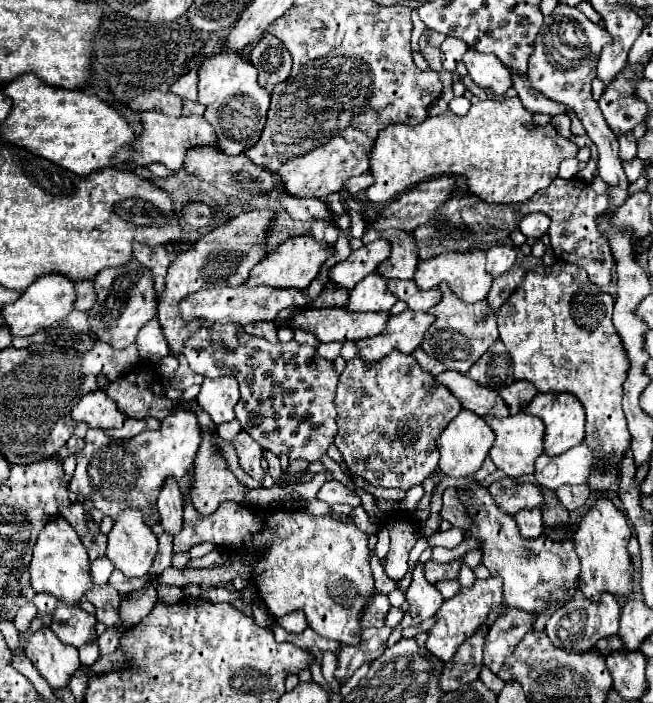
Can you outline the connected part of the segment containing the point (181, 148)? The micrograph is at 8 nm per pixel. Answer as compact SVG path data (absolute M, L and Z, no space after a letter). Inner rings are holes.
M142 112L142 132L140 136L132 142L134 146L134 160L128 160L128 168L138 168L138 166L148 166L154 162L164 164L166 168L170 168L172 172L180 170L184 164L184 156L186 150L192 146L204 146L204 144L212 144L216 146L216 134L214 128L206 122L204 116L180 116L180 118L172 118L166 116L162 112Z

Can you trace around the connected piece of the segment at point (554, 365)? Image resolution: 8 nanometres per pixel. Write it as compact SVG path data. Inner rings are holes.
M560 260L544 272L528 272L518 290L498 310L498 332L512 356L514 378L532 382L538 392L568 392L582 402L586 410L586 444L592 448L592 454L600 458L600 464L610 472L602 474L600 480L588 480L592 494L618 490L620 456L628 452L632 442L622 412L622 384L624 376L628 376L628 356L624 356L620 336L616 336L616 328L612 328L612 310L614 298L606 290L594 286L582 268L564 264Z

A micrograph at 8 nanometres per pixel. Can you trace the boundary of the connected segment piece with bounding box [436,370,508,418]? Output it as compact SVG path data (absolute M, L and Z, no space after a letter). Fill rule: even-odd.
M446 370L440 376L436 376L436 382L444 384L460 400L462 408L472 410L478 416L486 416L486 414L496 418L508 416L508 404L500 398L496 390L478 384L464 374Z

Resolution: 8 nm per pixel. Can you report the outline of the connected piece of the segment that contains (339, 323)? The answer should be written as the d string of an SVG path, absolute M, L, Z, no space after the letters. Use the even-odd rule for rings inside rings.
M306 308L282 322L282 328L306 330L316 334L320 342L348 342L384 332L390 314L380 312L348 312L346 308Z

